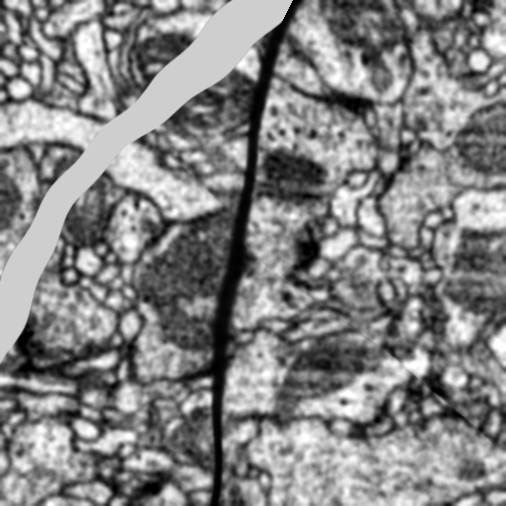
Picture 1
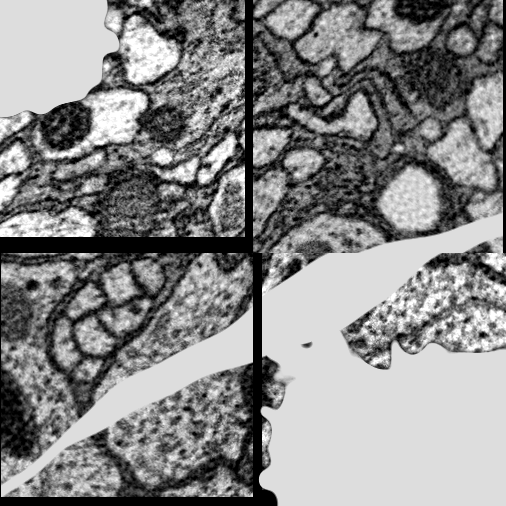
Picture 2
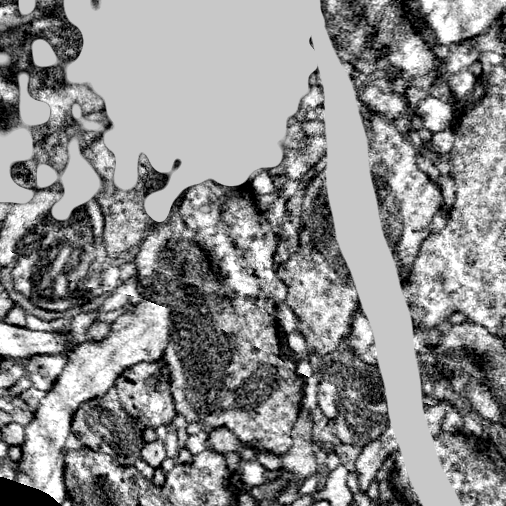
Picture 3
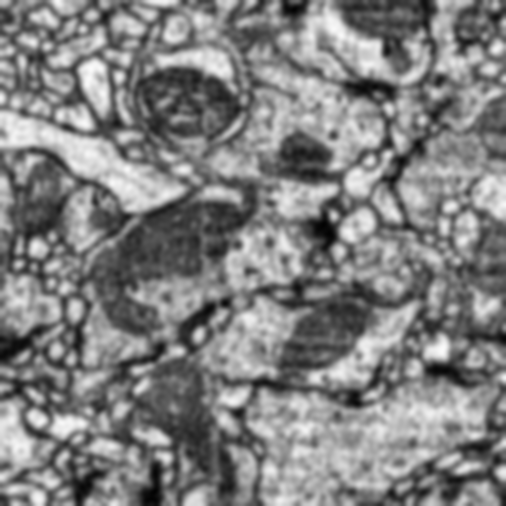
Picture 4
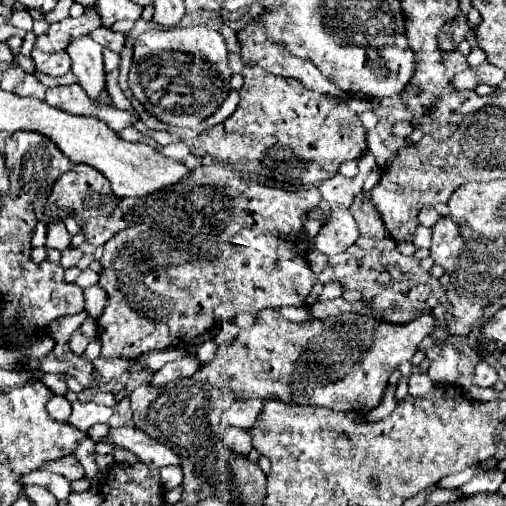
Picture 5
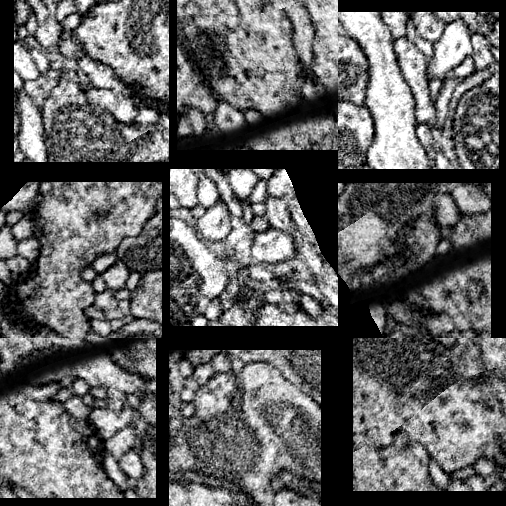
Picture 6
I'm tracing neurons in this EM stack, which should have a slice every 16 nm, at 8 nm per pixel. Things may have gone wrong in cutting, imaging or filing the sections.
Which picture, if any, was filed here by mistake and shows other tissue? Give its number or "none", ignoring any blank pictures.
2

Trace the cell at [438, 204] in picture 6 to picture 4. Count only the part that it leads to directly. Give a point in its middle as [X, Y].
[231, 424]

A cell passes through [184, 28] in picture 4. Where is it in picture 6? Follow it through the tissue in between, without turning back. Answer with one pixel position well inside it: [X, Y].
[216, 224]

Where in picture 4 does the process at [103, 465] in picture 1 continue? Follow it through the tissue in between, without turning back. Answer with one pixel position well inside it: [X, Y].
[62, 462]

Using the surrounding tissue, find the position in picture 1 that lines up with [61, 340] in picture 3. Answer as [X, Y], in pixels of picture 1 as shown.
[107, 89]

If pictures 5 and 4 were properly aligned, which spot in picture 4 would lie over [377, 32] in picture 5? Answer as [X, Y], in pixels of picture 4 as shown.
[398, 22]

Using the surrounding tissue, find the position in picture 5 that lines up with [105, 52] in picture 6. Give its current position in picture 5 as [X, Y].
[138, 343]

